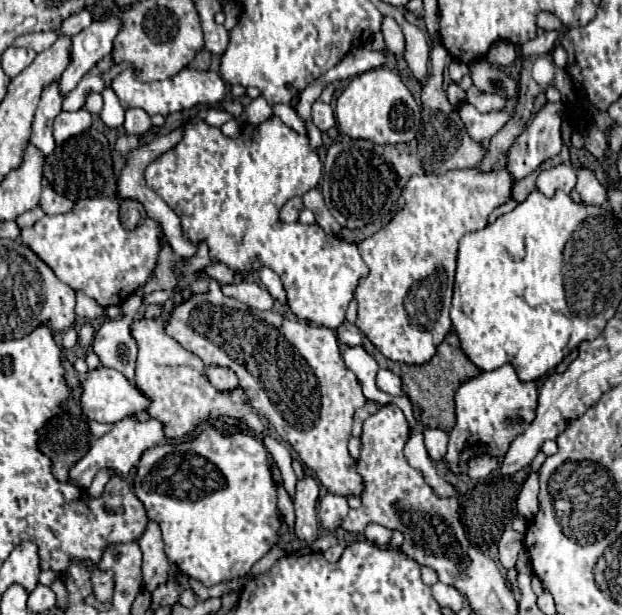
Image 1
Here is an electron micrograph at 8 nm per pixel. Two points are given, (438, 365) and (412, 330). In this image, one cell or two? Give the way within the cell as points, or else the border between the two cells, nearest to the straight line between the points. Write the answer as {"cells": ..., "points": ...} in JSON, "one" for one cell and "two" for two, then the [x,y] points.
{"cells":"two","points":[[373,346],[383,356],[389,358],[389,360],[408,365],[421,365],[431,360],[437,351],[437,346],[453,330]]}

